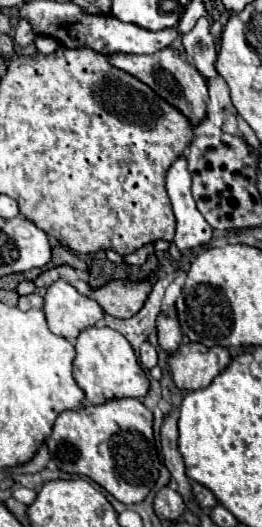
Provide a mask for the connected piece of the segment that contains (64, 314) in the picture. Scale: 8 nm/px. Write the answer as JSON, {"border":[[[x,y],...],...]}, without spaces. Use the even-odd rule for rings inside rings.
{"border":[[[64,280],[54,282],[44,296],[44,314],[52,334],[74,342],[78,334],[96,326],[104,318],[104,310],[96,300],[82,296]]]}

